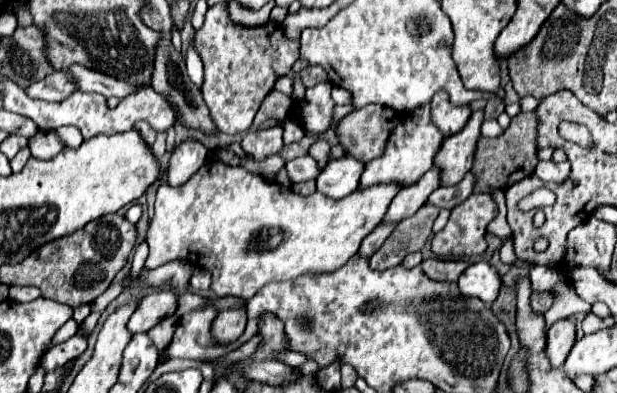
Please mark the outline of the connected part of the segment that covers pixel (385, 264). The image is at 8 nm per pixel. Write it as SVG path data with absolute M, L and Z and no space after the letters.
M424 205L412 217L398 223L394 233L370 257L372 269L390 269L402 263L408 253L420 251L432 237L432 225L438 217L438 207Z

